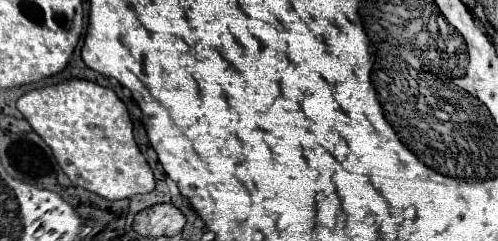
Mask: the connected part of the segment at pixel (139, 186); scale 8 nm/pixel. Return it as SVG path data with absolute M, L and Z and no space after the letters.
M67 80L23 94L17 100L17 110L53 150L57 164L73 184L105 200L123 200L153 192L153 172L135 144L127 108L111 88L89 80Z

